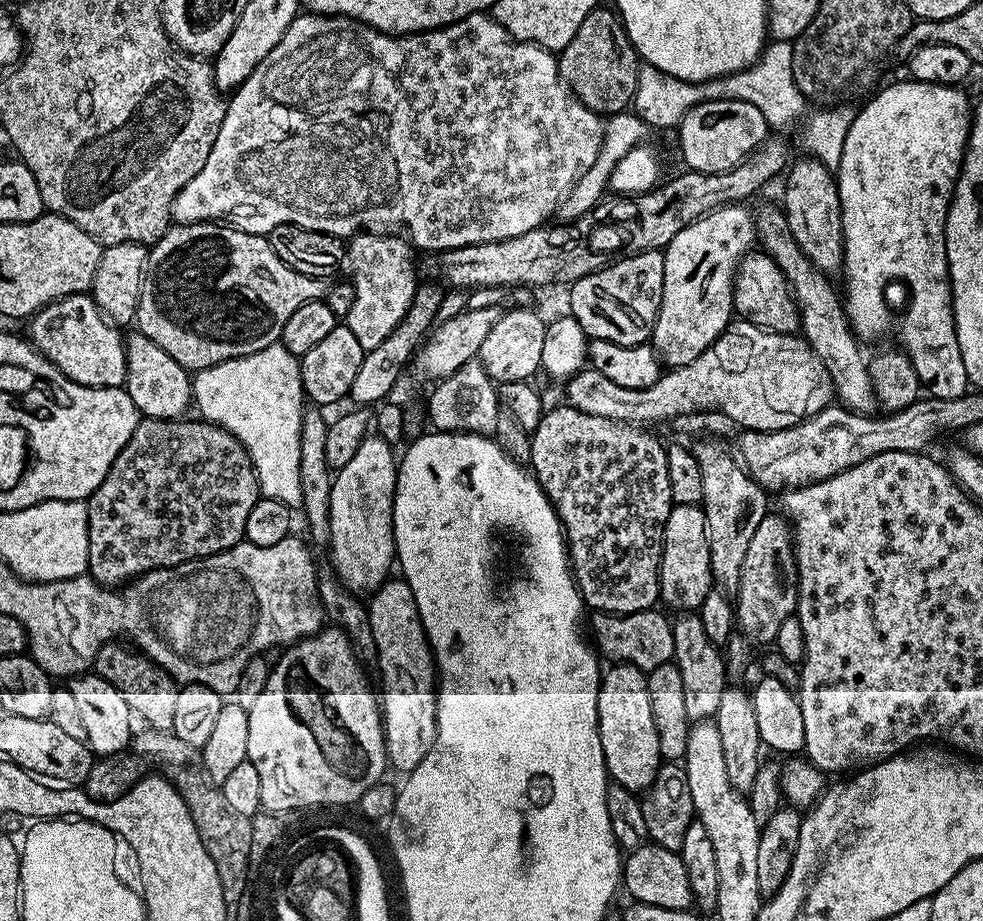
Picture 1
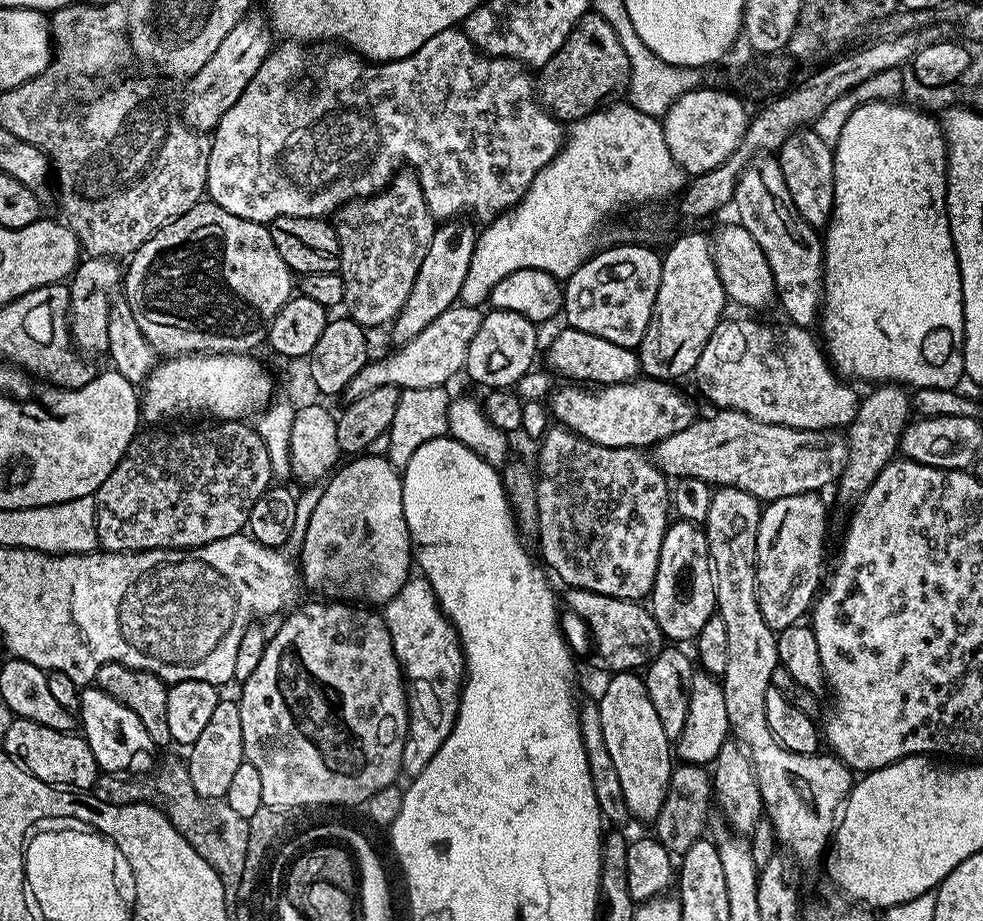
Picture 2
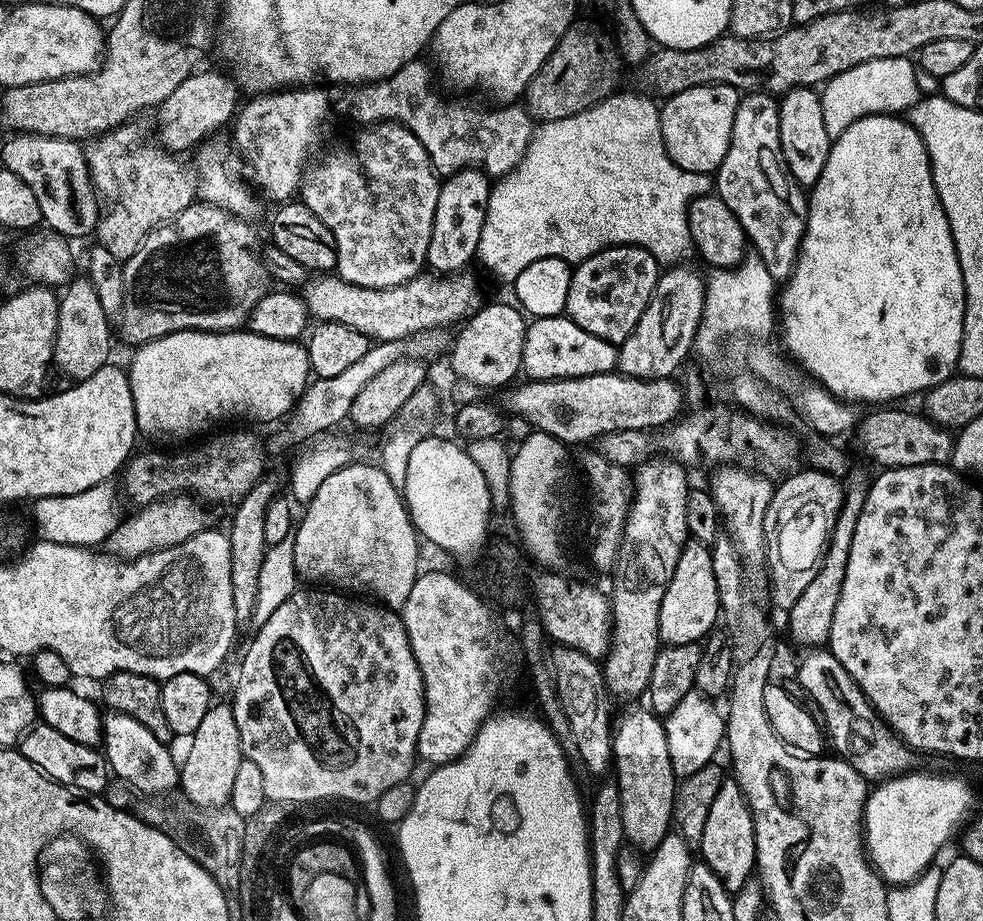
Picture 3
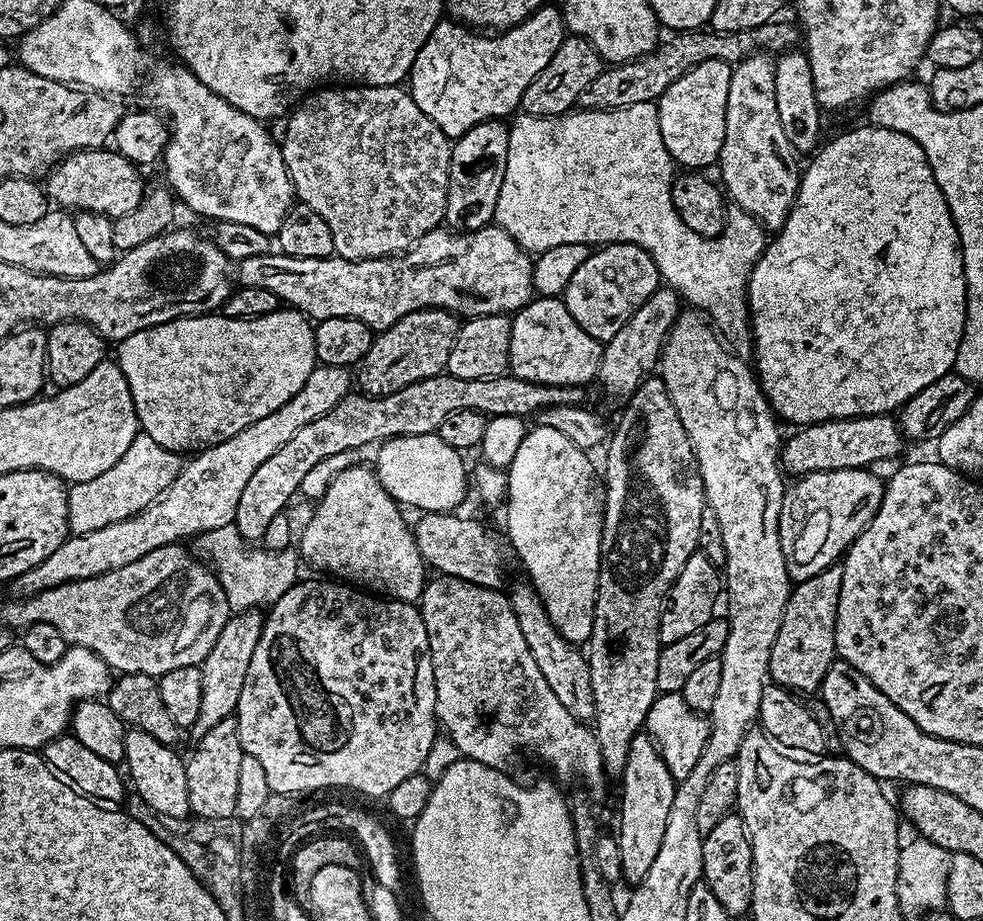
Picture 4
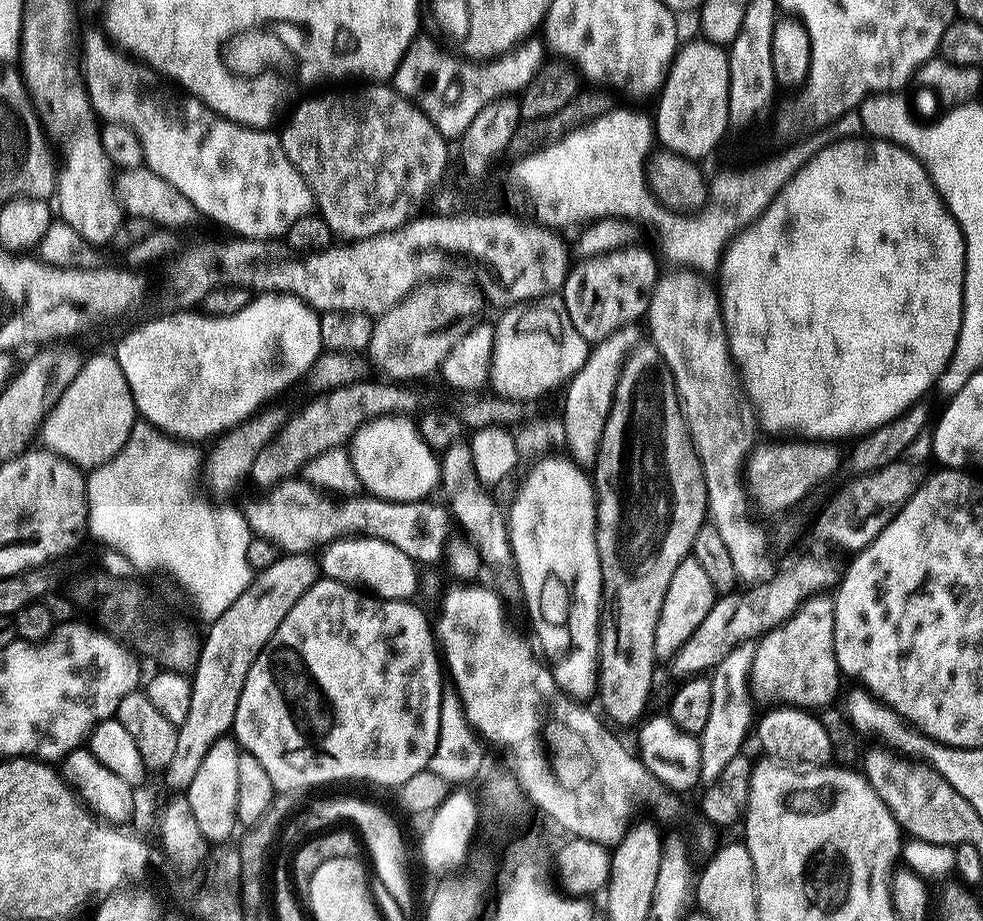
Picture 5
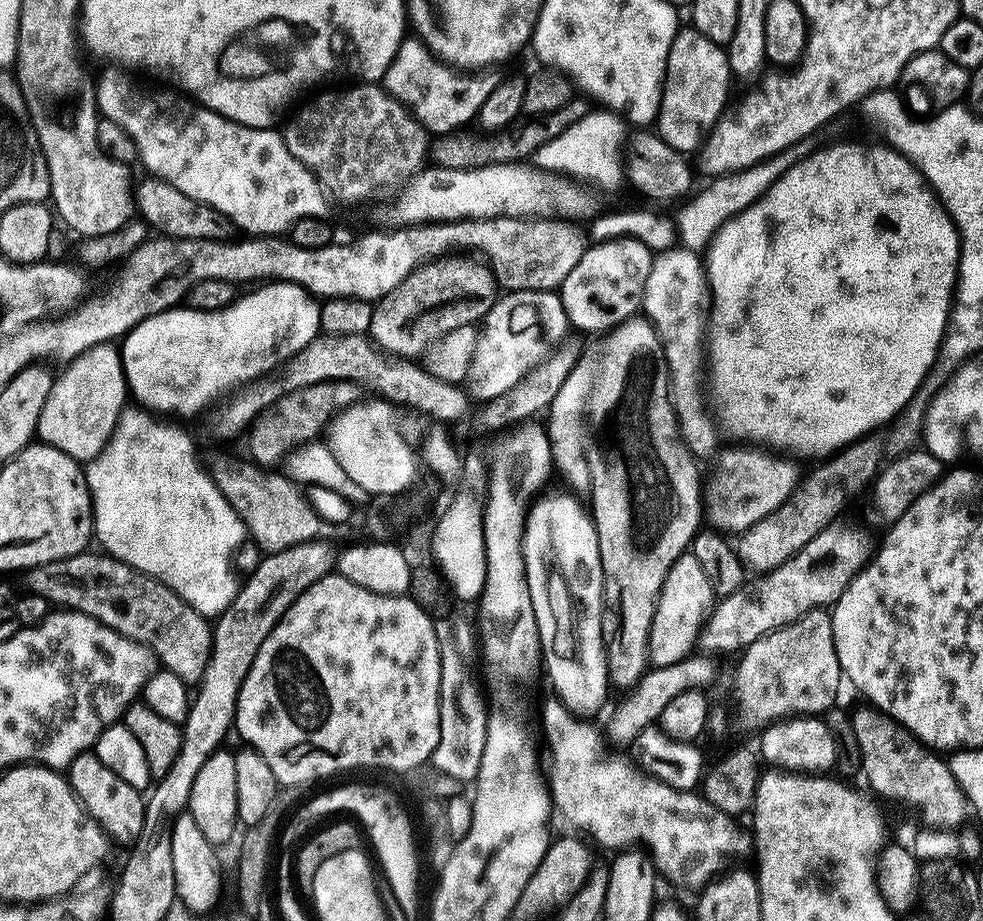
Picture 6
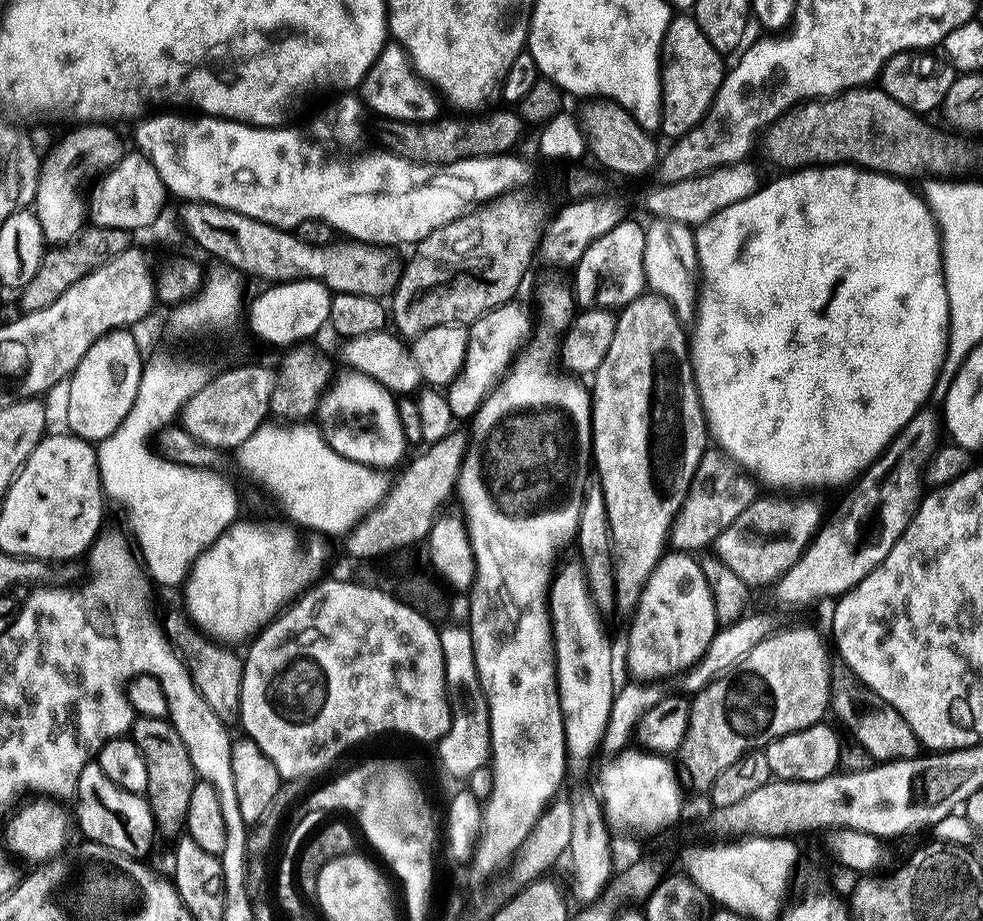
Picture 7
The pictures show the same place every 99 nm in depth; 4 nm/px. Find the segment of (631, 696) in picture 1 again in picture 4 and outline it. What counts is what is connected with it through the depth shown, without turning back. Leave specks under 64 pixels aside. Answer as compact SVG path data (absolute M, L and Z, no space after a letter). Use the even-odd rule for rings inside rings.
M637 734L630 742L630 750L626 758L626 766L622 777L624 789L620 792L620 854L622 856L622 877L629 880L629 885L639 884L642 878L646 878L654 858L658 858L658 846L662 846L662 834L666 834L666 818L670 815L670 805L674 803L677 780L666 770L666 764L662 762L660 752L651 736Z

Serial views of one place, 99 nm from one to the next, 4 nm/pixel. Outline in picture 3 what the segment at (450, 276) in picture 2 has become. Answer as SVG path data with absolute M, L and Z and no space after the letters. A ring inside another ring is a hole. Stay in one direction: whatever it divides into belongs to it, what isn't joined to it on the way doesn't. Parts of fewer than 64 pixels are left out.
M464 168L441 183L438 210L434 210L434 230L430 234L426 261L427 267L433 273L460 274L467 269L464 267L471 260L477 259L492 189L488 173L480 168Z

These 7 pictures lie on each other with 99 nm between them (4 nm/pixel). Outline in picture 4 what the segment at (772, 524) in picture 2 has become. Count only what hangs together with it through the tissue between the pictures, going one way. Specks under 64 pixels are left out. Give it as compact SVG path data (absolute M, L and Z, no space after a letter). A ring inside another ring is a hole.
M847 468L833 472L811 472L809 476L801 476L796 484L787 489L784 494L784 505L780 511L780 522L783 535L786 537L790 555L787 557L789 573L797 581L808 580L814 574L832 567L847 553L851 546L865 530L868 523L878 514L884 501L886 487L883 479L875 476L875 471L868 468Z

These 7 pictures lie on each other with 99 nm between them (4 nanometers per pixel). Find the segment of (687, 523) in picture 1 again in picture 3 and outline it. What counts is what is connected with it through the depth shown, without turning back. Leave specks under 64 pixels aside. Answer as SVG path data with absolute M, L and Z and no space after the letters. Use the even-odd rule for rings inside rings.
M689 539L678 558L678 566L674 566L674 578L670 578L670 586L666 586L666 598L662 598L661 641L665 645L703 641L717 627L719 616L722 616L722 609L718 582L714 578L712 549L707 544Z

